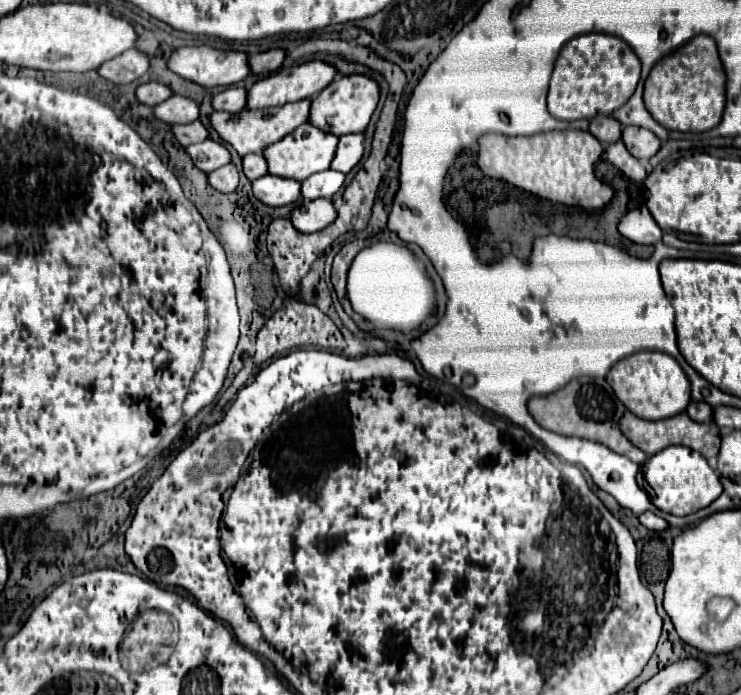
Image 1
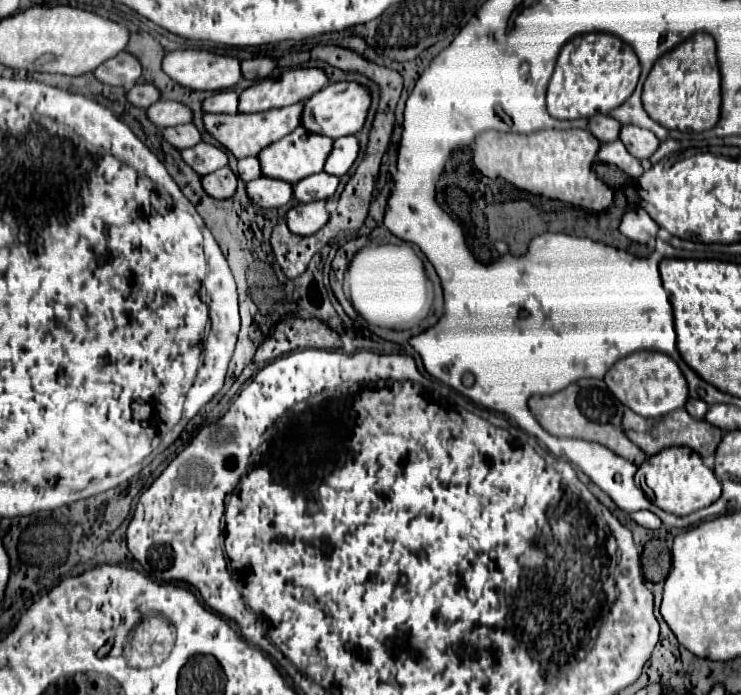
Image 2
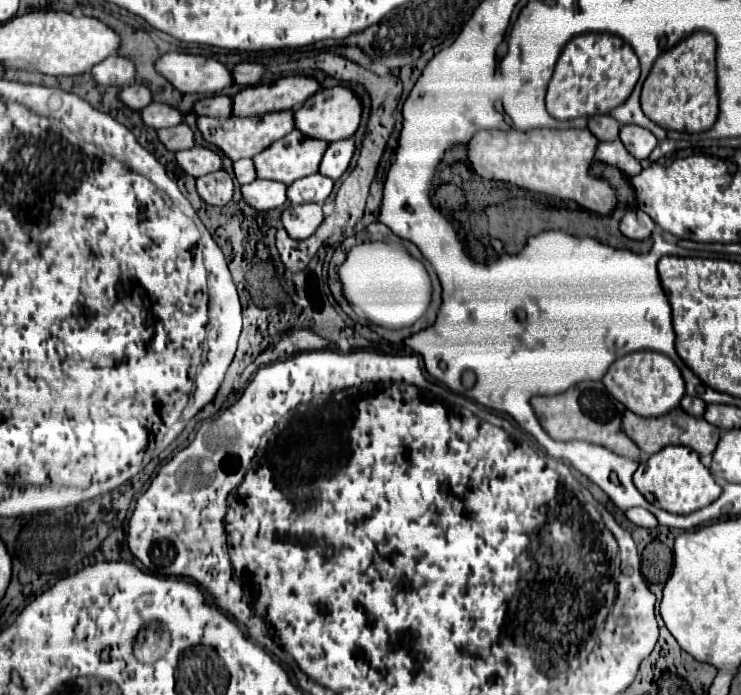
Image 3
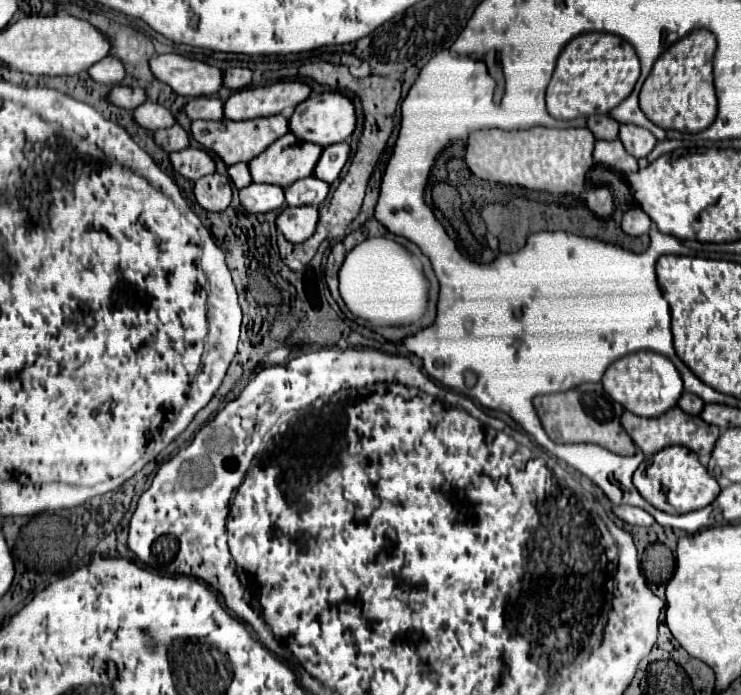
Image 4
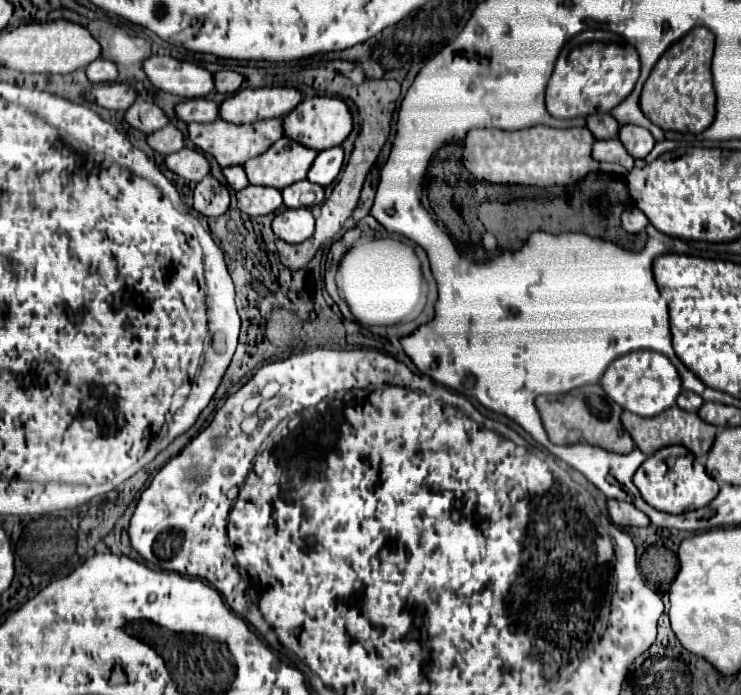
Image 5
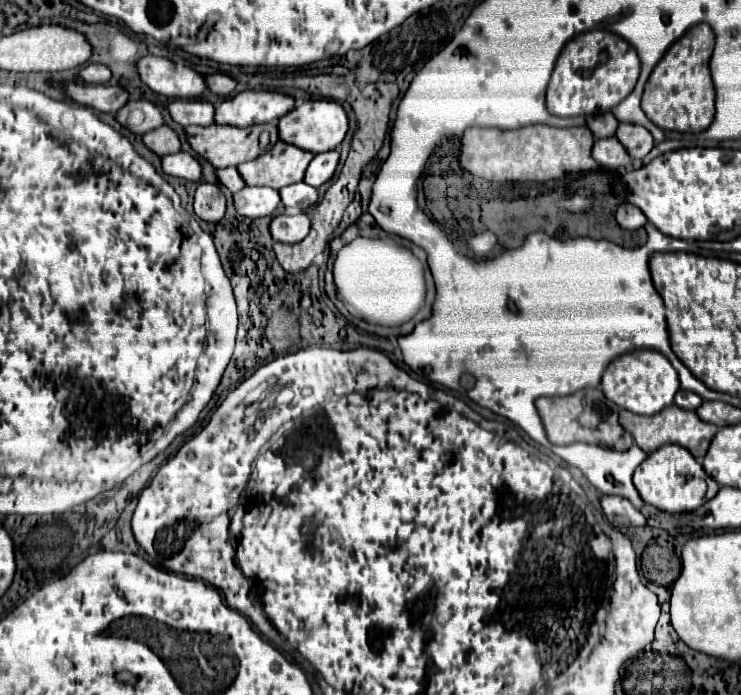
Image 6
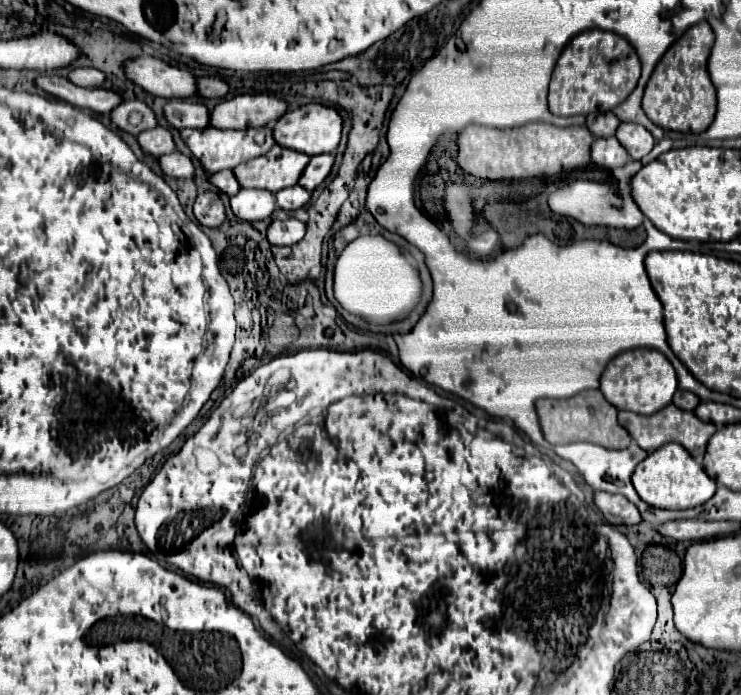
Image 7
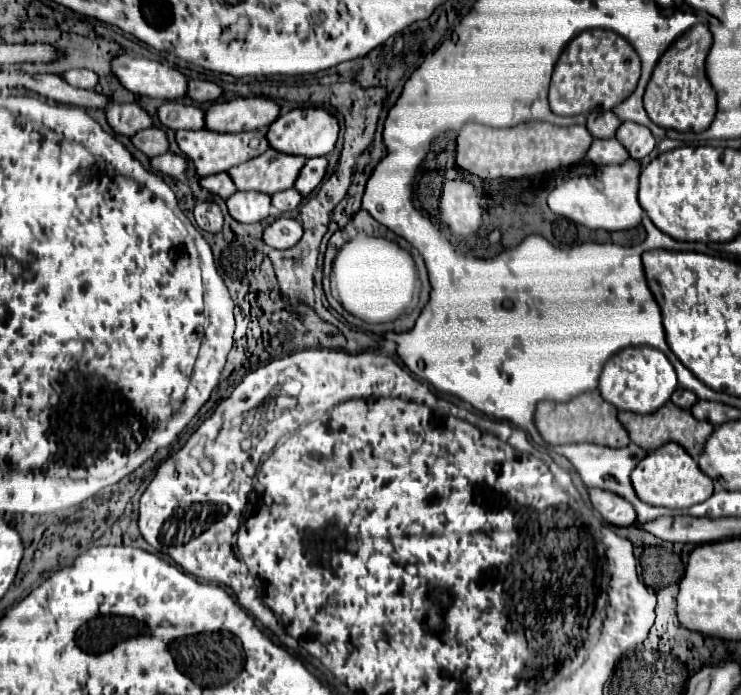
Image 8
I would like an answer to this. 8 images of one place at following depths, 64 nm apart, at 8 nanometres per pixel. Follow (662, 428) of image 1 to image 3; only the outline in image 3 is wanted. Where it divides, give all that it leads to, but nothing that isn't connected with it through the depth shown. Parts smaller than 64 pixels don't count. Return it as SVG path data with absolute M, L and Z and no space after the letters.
M674 408L664 416L658 418L642 418L636 416L634 412L626 410L624 418L622 418L622 426L626 430L626 434L630 436L630 440L636 442L636 446L644 452L644 454L656 454L658 450L662 450L668 444L680 444L680 446L688 446L694 452L698 452L700 456L708 456L716 450L716 444L720 440L720 430L716 426L710 426L704 418L696 418L686 414L682 408Z

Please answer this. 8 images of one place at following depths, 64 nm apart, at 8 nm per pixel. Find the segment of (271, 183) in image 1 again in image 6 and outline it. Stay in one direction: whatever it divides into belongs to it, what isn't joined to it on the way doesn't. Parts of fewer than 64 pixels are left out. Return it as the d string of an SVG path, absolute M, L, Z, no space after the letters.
M242 188L238 194L234 194L234 208L240 216L246 218L264 218L270 216L280 204L278 190L272 188Z

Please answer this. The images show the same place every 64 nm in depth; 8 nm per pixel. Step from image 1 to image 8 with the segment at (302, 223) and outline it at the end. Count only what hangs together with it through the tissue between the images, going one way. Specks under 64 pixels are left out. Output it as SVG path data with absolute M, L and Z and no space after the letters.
M278 218L264 228L262 240L266 246L276 250L292 248L302 238L302 226L294 218Z

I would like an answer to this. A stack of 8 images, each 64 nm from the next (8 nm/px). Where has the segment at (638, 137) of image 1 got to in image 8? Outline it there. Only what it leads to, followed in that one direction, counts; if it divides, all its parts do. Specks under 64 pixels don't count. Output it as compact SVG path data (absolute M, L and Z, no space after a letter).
M622 122L616 132L616 138L618 142L622 142L630 158L634 160L642 160L656 146L656 138L652 136L652 132L646 126L640 126L636 122Z

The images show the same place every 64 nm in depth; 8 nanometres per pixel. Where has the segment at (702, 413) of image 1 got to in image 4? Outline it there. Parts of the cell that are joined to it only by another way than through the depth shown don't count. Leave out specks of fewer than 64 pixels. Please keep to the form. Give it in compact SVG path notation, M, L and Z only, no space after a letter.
M684 392L682 396L680 396L680 400L678 400L678 406L682 408L682 410L686 410L688 414L694 414L694 416L698 416L700 412L702 412L702 406L704 406L704 402L696 396L696 394L690 394L690 392Z

